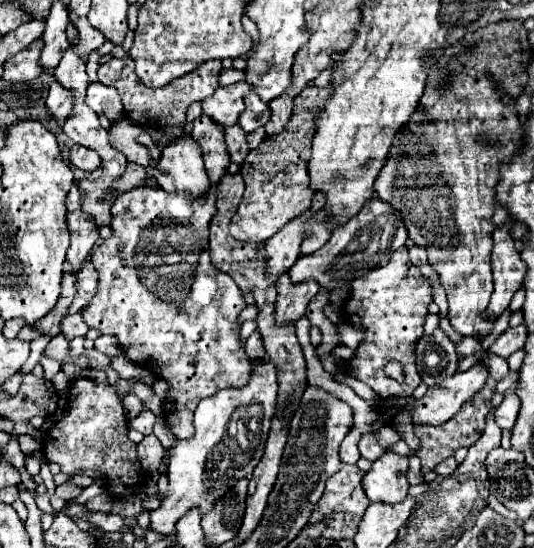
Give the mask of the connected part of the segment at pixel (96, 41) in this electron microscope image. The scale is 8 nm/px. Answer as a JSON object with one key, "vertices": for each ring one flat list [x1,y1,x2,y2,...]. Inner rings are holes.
{"vertices":[[78,19,74,25,78,29,78,39,80,39,78,45,76,45,76,49,78,49,78,55,86,61,88,53,94,51,94,49,98,49,98,47,102,47,102,43,106,39,102,39,100,31,94,31,94,27,90,27,88,19]]}

